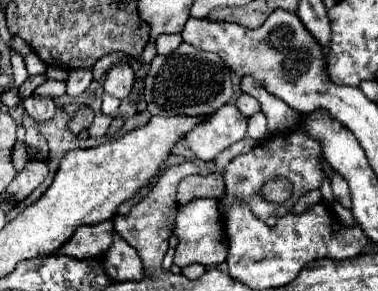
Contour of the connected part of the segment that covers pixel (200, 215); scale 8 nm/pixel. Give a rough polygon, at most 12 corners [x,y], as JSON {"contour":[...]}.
{"contour":[[216,199],[178,209],[174,263],[212,267],[226,261]]}

